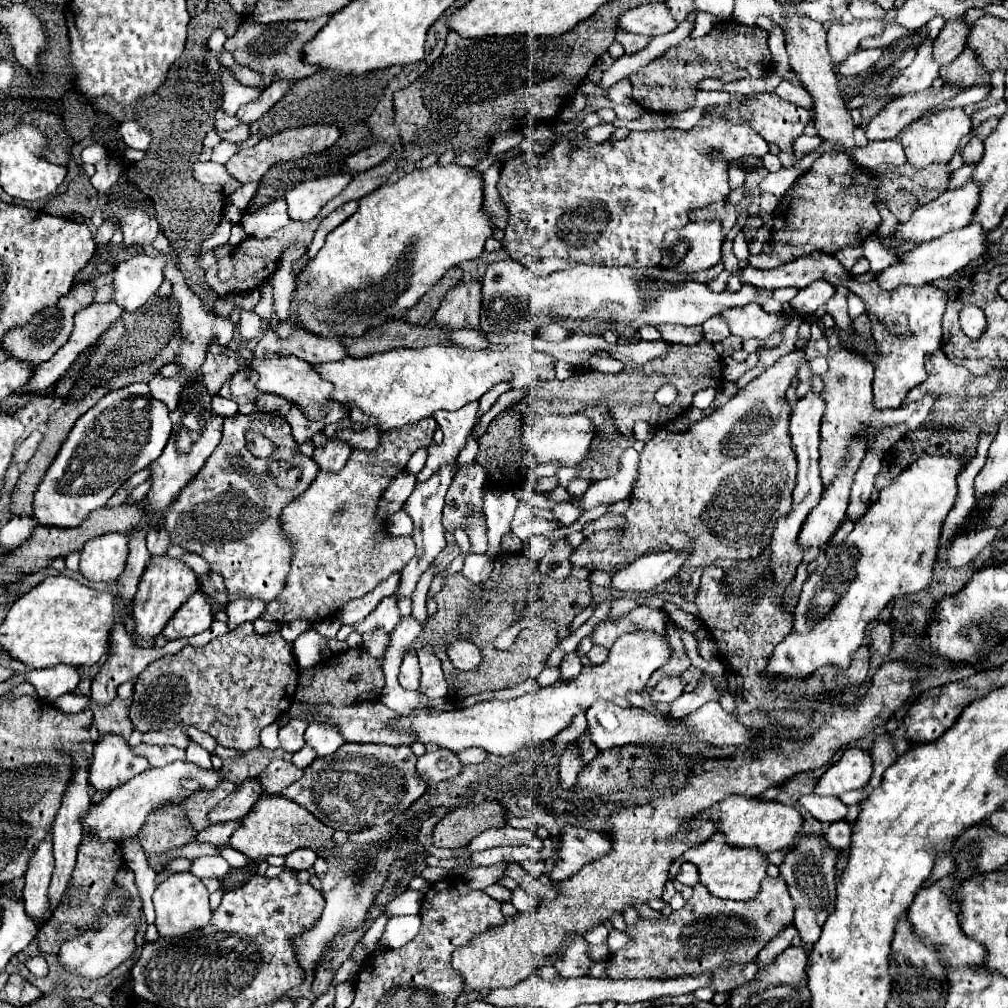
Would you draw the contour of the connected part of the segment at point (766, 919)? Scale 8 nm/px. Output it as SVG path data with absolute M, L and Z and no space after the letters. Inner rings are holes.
M766 877L762 881L758 897L752 901L724 901L716 899L714 895L708 895L706 887L702 883L694 885L694 895L686 901L686 905L680 911L672 911L670 915L660 913L658 919L638 917L638 921L630 927L626 927L626 935L630 937L630 943L622 947L620 951L612 953L608 957L610 965L606 969L606 975L610 979L648 979L648 977L682 977L692 973L708 973L716 967L732 967L738 963L748 963L756 959L758 951L764 947L764 943L778 935L780 929L790 925L794 919L794 901L788 893L788 885L784 879L778 877Z

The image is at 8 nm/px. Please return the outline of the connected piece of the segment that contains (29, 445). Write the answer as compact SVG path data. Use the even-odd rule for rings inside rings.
M32 431L30 433L30 437L28 439L24 439L20 445L18 445L18 449L16 449L16 455L14 455L14 459L16 459L16 463L28 463L30 459L32 459L32 455L36 453L36 447L40 445L40 439L42 439L44 435L42 435L42 431Z

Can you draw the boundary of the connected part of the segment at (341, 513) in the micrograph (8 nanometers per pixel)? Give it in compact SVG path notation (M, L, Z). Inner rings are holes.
M422 419L412 427L388 431L376 451L354 449L348 463L336 473L318 473L316 481L296 497L282 513L282 525L290 535L290 525L300 525L296 533L296 553L292 557L292 571L286 579L284 591L268 603L262 619L288 623L300 617L312 623L334 615L346 601L366 595L394 571L414 557L416 545L408 537L390 537L386 521L378 519L378 501L382 499L390 481L406 469L408 459L422 447L432 443L436 431L434 419Z

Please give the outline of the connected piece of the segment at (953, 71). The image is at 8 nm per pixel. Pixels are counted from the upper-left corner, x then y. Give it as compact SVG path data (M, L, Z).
M968 49L962 51L956 61L944 65L940 69L940 77L944 81L960 83L960 85L966 85L966 87L986 83L990 79L986 75L984 67L980 67L980 61L976 59L976 51L968 51Z

